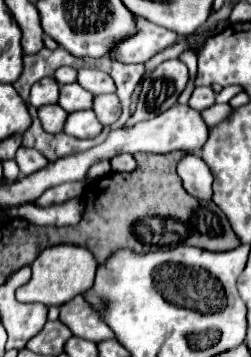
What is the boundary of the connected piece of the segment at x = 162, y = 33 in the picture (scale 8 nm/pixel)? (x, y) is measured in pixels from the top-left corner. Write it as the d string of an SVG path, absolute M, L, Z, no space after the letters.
M134 16L136 20L136 32L110 50L110 58L120 60L122 64L144 64L158 52L162 52L168 46L174 46L178 42L178 34L156 26L142 16Z

